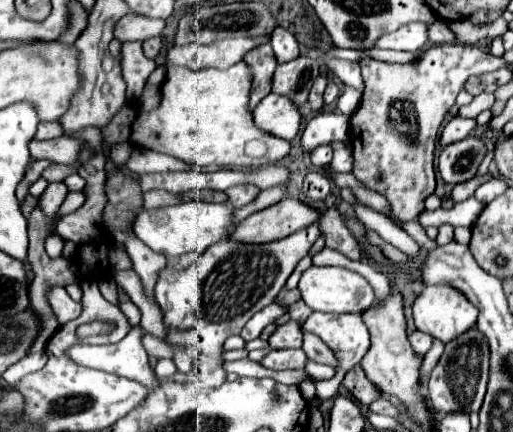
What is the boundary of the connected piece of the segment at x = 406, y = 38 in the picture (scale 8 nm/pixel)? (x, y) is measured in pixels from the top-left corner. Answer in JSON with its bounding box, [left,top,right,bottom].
[375,22,427,52]

